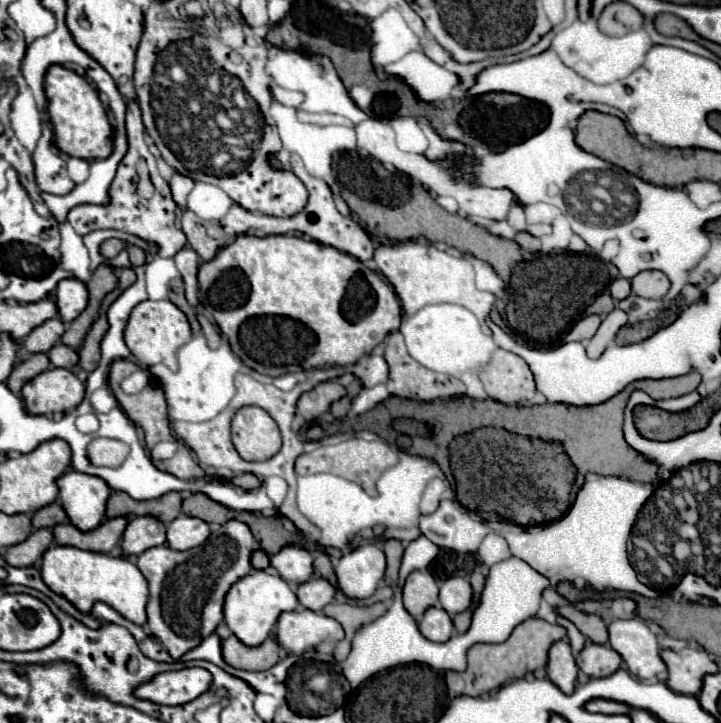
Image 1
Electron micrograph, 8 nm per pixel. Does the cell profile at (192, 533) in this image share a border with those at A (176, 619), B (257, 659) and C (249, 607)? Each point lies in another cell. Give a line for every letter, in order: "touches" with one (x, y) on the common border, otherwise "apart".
A: touches (190, 548)
B: apart
C: apart

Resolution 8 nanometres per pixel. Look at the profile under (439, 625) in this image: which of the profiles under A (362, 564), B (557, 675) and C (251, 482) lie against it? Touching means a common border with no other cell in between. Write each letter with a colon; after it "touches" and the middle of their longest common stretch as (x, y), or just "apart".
A: apart
B: apart
C: apart

